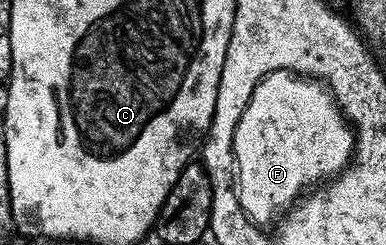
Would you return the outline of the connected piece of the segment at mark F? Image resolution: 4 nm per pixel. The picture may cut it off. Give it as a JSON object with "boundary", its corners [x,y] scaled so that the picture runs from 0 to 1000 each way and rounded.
{"boundary":[[[720,286],[655,359],[655,392],[614,490],[604,620],[619,829],[640,894],[681,931],[751,857],[788,784],[845,747],[904,673],[920,624],[920,535],[834,335]]]}

